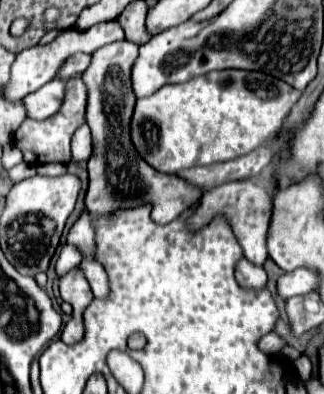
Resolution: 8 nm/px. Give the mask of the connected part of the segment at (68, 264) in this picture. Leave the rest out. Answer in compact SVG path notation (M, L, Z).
M65 243L55 265L57 275L67 273L67 269L73 269L75 265L79 265L81 259L83 259L83 253L79 253L79 247L71 247L71 243Z

